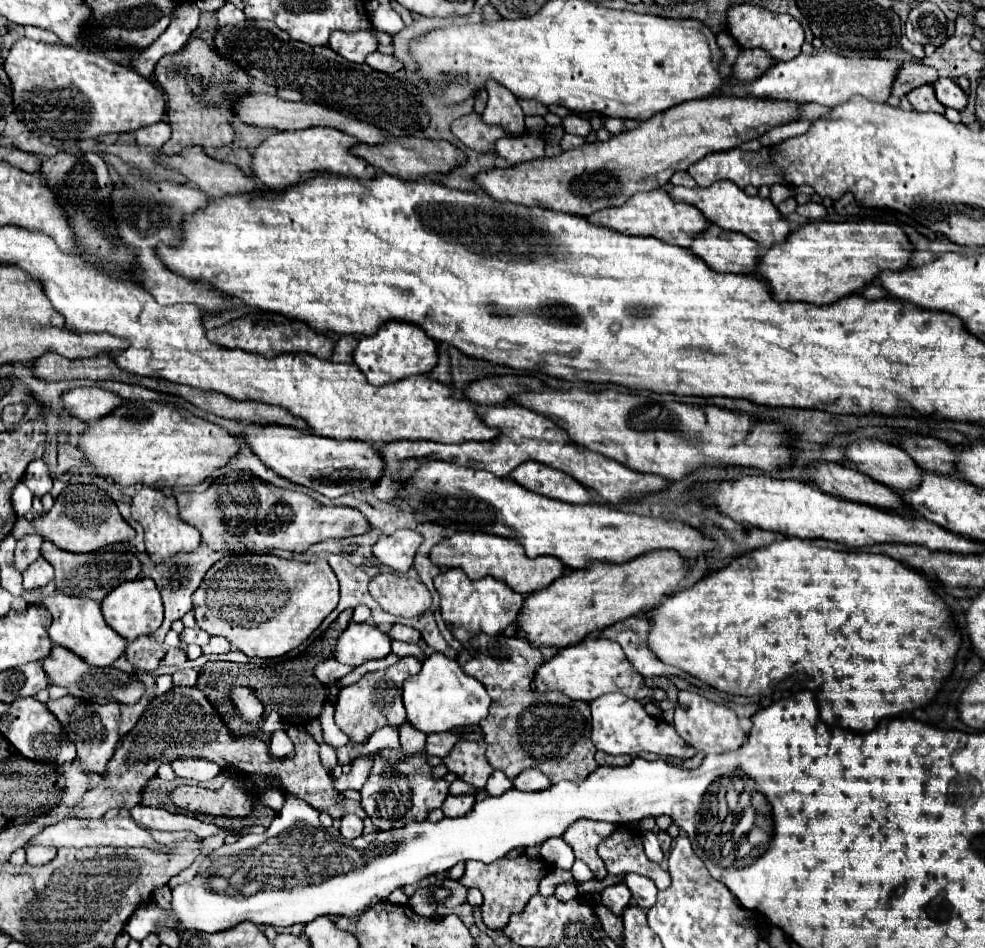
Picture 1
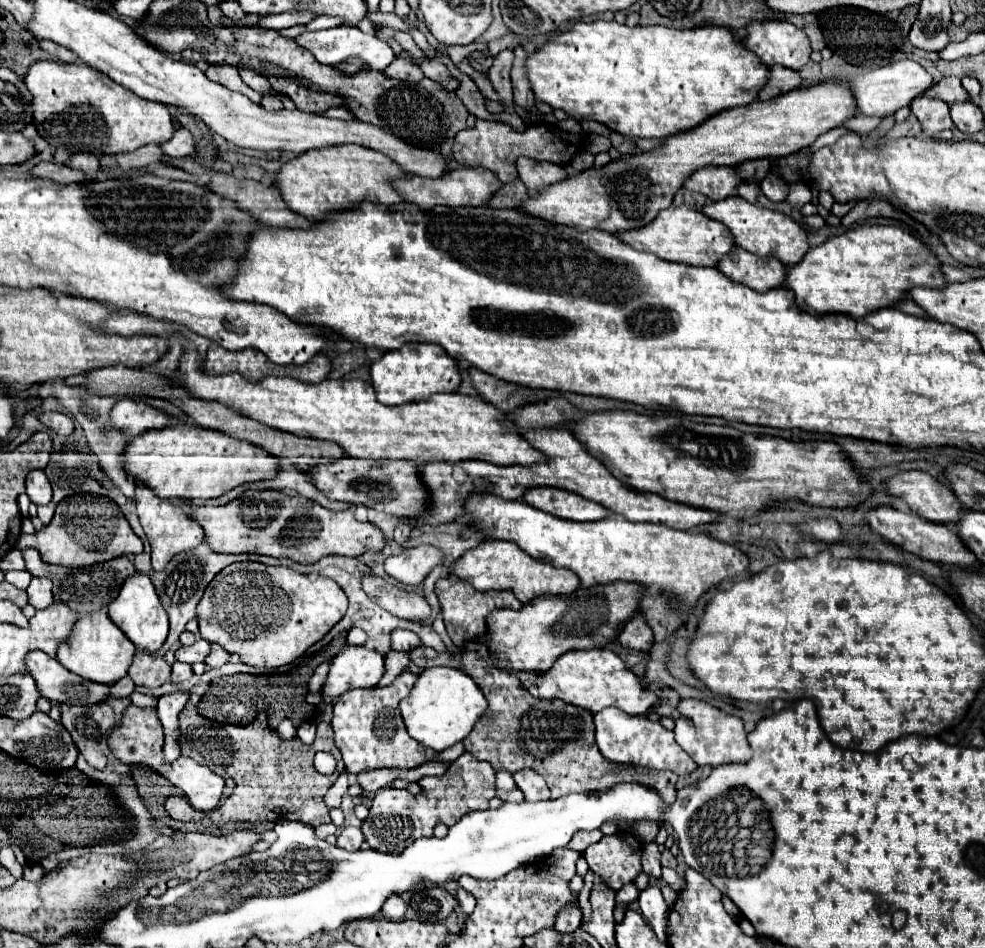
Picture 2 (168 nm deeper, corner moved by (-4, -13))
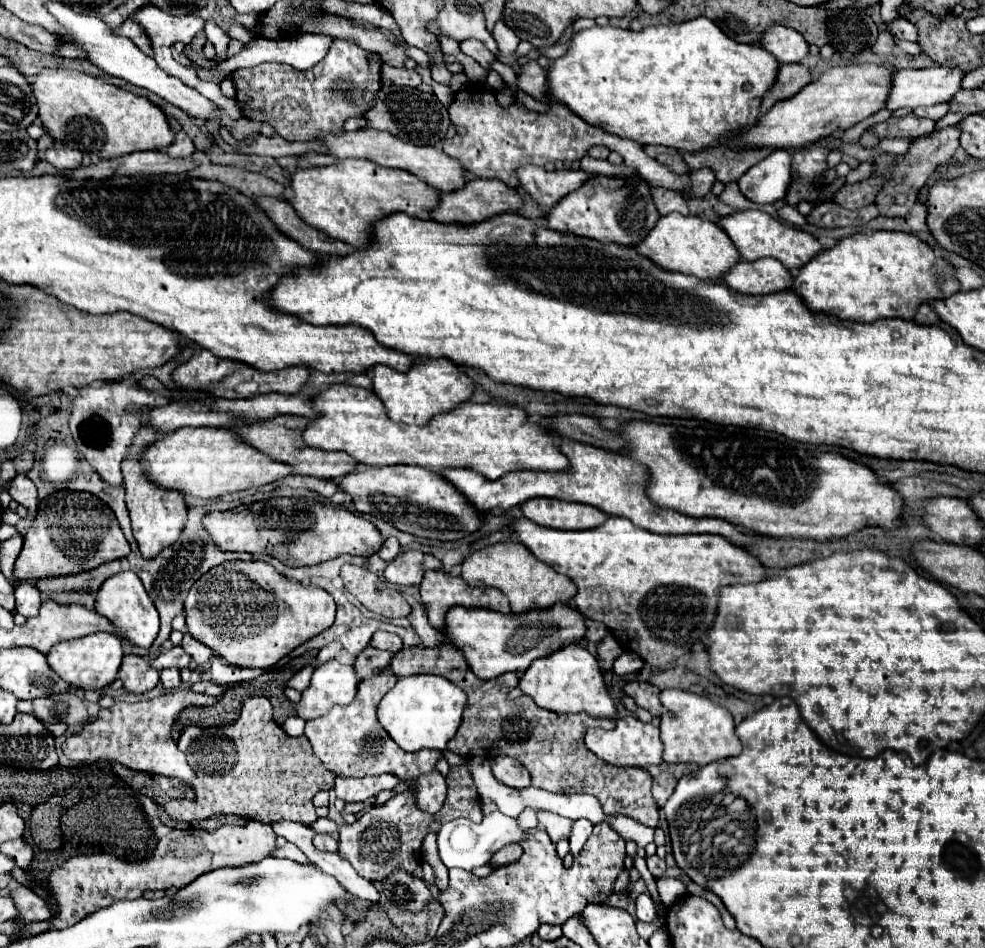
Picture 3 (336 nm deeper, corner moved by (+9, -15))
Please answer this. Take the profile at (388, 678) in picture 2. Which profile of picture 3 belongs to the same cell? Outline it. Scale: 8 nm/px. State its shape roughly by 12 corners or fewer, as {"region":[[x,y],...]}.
{"region":[[367,647],[355,659],[359,679],[379,675],[393,653]]}

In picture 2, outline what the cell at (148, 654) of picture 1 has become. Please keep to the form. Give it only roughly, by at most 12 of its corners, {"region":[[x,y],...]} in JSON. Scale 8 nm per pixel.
{"region":[[138,651],[128,669],[136,685],[160,687],[170,681],[162,657]]}

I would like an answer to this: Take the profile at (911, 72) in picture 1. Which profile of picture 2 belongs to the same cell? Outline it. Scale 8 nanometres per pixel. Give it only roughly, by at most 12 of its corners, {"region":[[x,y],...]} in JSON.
{"region":[[942,77],[924,97],[946,103],[966,101],[958,77]]}

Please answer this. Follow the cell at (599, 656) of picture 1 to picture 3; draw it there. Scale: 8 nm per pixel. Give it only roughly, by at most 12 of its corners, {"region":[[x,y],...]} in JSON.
{"region":[[579,645],[535,659],[519,685],[543,709],[615,717]]}

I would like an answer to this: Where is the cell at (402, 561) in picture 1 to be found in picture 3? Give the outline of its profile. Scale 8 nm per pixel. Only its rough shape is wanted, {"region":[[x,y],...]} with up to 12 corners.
{"region":[[423,551],[399,553],[385,579],[419,585],[427,569],[443,563]]}

